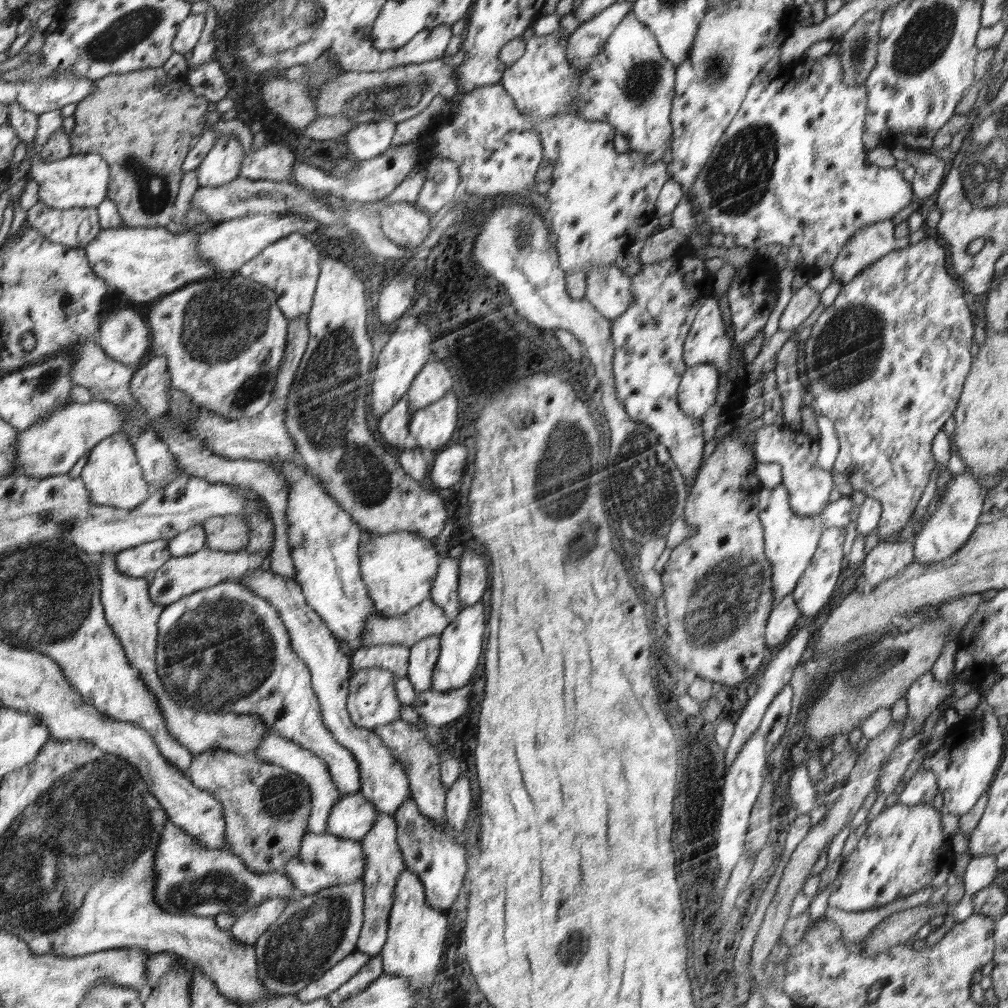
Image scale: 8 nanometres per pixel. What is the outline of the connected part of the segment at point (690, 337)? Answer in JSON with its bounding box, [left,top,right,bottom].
[683,298,744,380]

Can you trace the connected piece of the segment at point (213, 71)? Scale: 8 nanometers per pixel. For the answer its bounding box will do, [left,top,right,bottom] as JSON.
[189,59,232,102]

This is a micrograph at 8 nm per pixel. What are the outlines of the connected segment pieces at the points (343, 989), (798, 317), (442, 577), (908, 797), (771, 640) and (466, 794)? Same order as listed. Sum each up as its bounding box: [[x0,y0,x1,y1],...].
[[326,955,383,1005],[780,284,820,330],[430,555,459,618],[897,766,939,805],[767,595,800,648],[447,772,472,831]]

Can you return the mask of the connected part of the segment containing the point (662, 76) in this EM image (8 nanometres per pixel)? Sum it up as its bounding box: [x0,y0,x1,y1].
[500,11,677,164]

